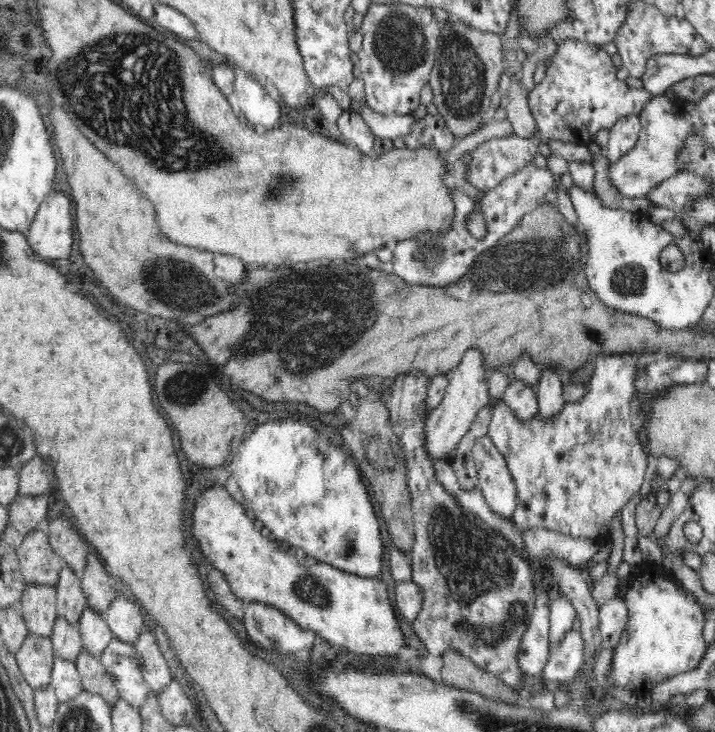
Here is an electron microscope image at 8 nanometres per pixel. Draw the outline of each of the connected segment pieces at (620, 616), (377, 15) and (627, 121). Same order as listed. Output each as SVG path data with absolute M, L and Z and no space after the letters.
M616 596L599 606L599 633L604 647L614 648L628 624L628 607Z
M400 2L371 3L361 25L363 41L357 53L357 65L364 82L367 105L384 116L411 114L418 108L420 92L429 83L435 66L442 25L436 21L428 6Z
M638 114L619 117L609 128L608 160L618 162L635 144L639 137L641 122Z

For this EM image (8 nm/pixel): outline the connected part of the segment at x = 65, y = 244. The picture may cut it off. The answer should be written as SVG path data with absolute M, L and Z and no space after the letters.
M52 191L40 204L27 240L40 256L48 260L68 258L74 244L74 224L70 198L60 191Z

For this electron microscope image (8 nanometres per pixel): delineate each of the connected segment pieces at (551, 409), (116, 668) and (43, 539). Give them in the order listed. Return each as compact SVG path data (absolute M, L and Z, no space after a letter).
M543 368L541 377L536 384L536 398L538 401L540 417L552 418L563 409L565 403L562 396L562 382L555 368Z
M113 636L101 652L100 659L119 690L119 698L139 710L151 692L142 676L140 657L136 654L135 645Z
M44 526L30 531L22 543L15 549L18 554L20 572L25 583L55 586L59 572L65 567L65 562L57 555L49 541L50 531Z

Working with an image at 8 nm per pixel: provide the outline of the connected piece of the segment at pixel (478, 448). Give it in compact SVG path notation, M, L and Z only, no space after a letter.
M487 434L475 440L471 453L477 470L477 485L488 507L498 515L512 517L519 506L517 488L502 453Z

